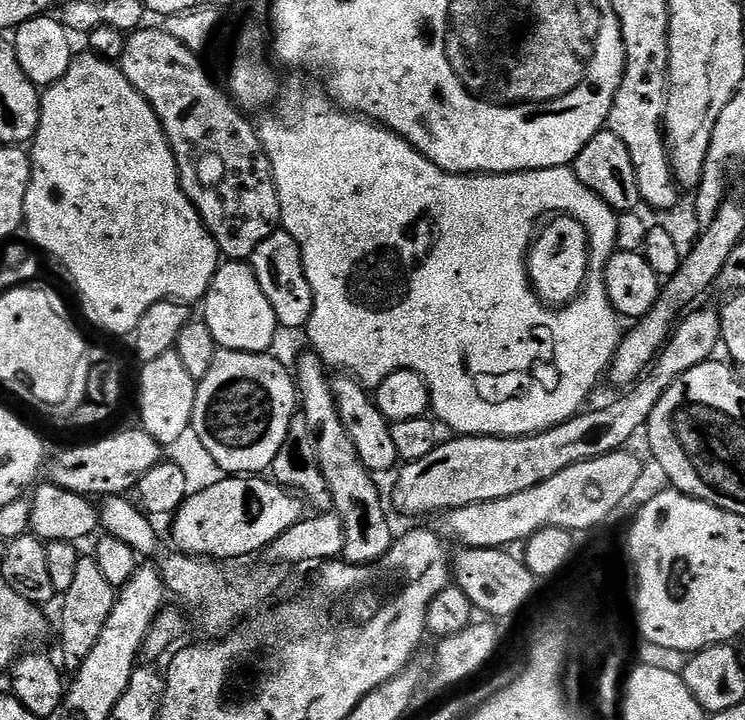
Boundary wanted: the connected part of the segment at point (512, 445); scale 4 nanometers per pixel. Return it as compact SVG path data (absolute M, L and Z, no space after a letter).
M692 310L687 313L675 325L674 331L668 337L667 343L660 350L659 356L647 369L645 375L641 376L625 396L617 398L613 404L605 406L601 412L581 411L564 424L557 428L551 428L548 432L540 432L536 436L456 436L448 438L445 442L437 443L426 458L405 463L396 472L397 485L394 486L390 497L390 504L400 512L408 516L428 516L431 512L443 514L471 504L490 502L498 498L510 498L510 494L522 494L522 490L530 490L530 486L538 486L538 482L546 482L546 478L554 478L558 470L566 470L566 466L577 464L583 460L593 460L599 456L605 456L611 452L619 452L632 440L636 431L643 429L648 423L654 406L658 406L658 398L670 390L670 386L679 376L686 374L686 370L694 370L702 362L713 359L715 348L721 347L720 339L720 314L719 311L696 312Z

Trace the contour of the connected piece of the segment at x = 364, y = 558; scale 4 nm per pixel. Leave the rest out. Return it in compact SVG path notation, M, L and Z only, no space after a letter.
M305 350L296 360L294 379L299 411L316 438L318 462L322 466L322 474L326 474L326 486L330 486L332 507L344 527L342 559L346 564L375 564L386 554L386 550L390 550L394 531L384 513L385 501L375 486L373 473L362 466L362 458L358 458L358 450L354 450L354 442L350 442L350 434L346 434L346 426L338 414L332 393L329 369L315 352Z

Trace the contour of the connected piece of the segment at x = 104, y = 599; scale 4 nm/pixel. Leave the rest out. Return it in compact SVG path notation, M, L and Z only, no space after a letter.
M81 555L74 583L70 585L70 590L63 592L59 601L60 652L64 655L63 667L68 667L69 673L74 674L82 666L82 662L86 662L90 650L94 650L98 637L102 635L102 626L106 626L106 618L110 618L110 610L114 610L117 595L118 589L110 586L110 582L106 582L102 575L102 570L98 570L95 555Z

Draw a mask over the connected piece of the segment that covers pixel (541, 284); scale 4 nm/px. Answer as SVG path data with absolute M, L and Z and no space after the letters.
M557 215L549 219L535 233L532 247L528 250L527 262L528 279L532 281L532 288L536 291L536 295L549 306L569 304L574 297L580 295L588 273L586 230L578 221L569 216Z

